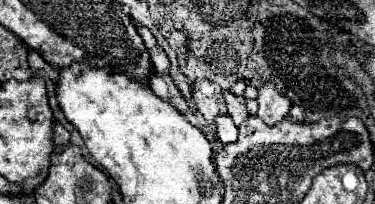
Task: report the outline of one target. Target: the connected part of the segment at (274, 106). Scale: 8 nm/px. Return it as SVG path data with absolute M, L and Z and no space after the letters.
M263 82L259 86L257 102L259 102L257 116L261 120L265 120L267 124L275 124L281 118L285 118L291 108L291 100L285 94L279 94L279 90L275 90L275 86L271 86L271 82Z

